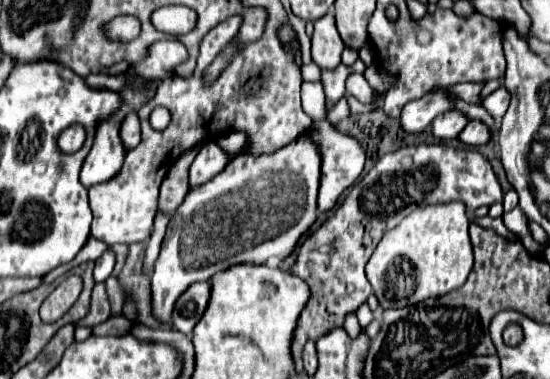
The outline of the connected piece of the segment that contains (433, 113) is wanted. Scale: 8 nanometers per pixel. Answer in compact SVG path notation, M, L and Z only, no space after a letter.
M437 92L437 94L425 94L423 98L411 100L403 106L401 116L399 116L399 124L405 132L415 134L415 132L423 132L425 128L429 128L429 124L433 122L433 118L441 116L443 112L447 112L451 108L451 100L449 100L449 92Z

